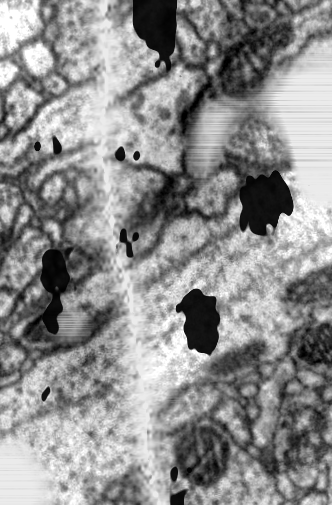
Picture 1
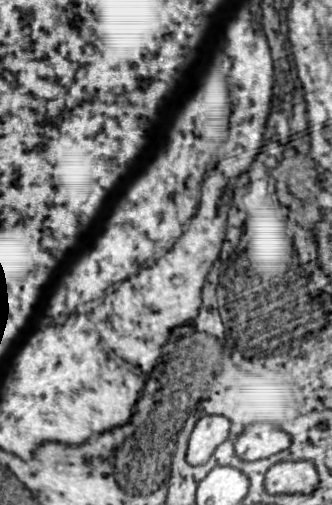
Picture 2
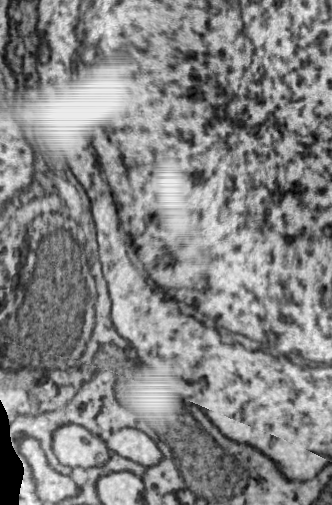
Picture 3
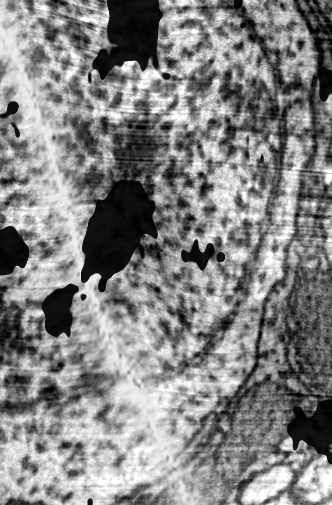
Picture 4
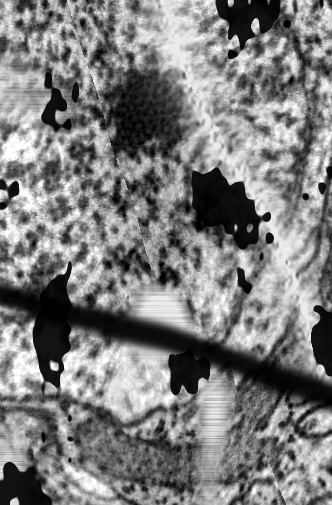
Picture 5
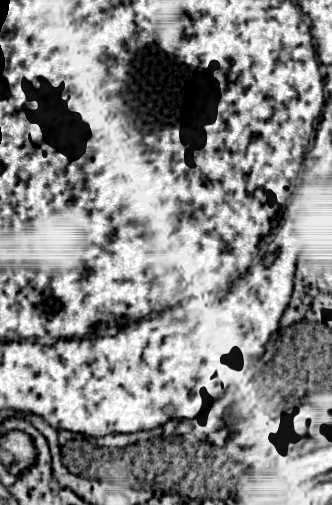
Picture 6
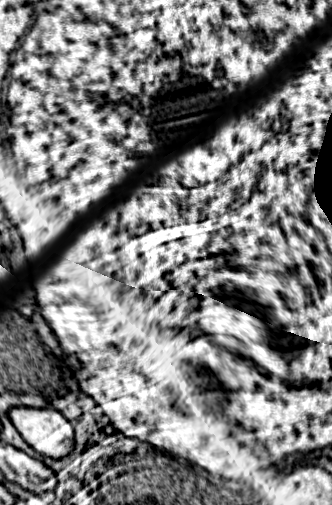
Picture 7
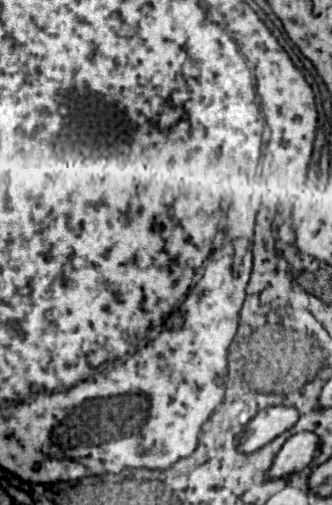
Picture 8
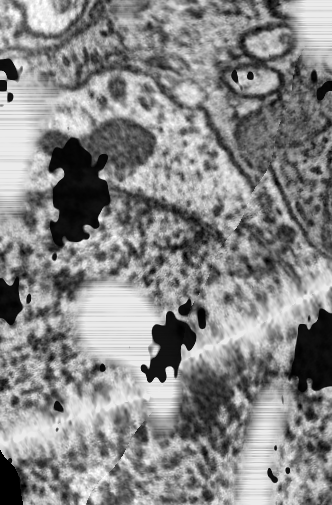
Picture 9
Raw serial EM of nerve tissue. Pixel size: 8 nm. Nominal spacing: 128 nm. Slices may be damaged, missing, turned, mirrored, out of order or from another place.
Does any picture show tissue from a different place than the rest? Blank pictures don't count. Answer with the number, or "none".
1

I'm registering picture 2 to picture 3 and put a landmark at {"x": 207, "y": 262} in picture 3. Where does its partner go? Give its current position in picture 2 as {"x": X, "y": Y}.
{"x": 112, "y": 245}

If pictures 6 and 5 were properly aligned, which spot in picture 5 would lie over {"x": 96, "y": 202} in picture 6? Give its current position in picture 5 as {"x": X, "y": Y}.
{"x": 91, "y": 223}

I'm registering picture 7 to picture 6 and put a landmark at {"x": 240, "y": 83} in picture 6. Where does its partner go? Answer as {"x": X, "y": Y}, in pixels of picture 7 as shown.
{"x": 105, "y": 101}

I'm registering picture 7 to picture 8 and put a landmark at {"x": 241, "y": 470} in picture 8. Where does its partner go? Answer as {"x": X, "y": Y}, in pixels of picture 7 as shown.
{"x": 61, "y": 463}

